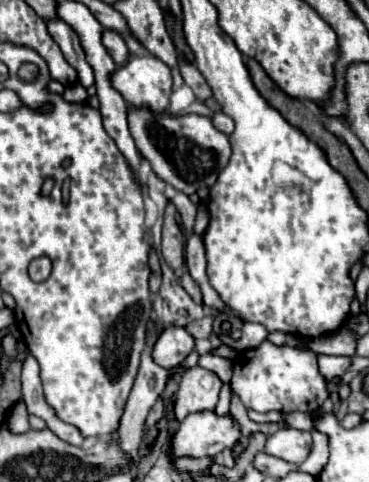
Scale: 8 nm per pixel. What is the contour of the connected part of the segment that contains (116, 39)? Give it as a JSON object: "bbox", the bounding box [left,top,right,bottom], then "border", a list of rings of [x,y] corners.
{"bbox":[102,29,128,65],"border":[[[104,29],[104,33],[102,33],[102,45],[108,49],[108,53],[112,55],[112,59],[114,59],[116,65],[124,65],[126,63],[126,59],[128,59],[128,47],[126,47],[124,39],[116,31]]]}

